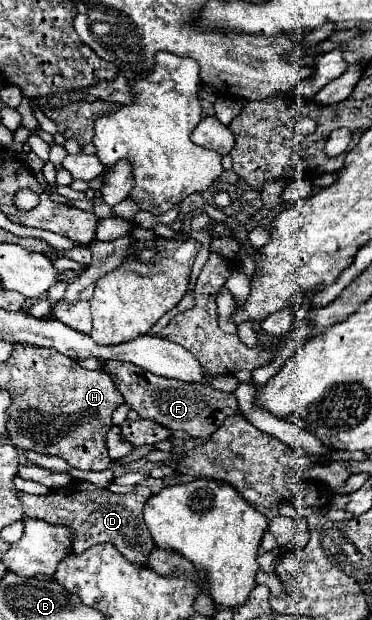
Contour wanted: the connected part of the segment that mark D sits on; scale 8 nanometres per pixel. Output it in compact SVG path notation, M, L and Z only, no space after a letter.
M73 480L69 486L51 490L47 496L21 494L25 516L39 518L49 524L63 524L73 528L73 554L81 554L97 542L113 544L129 562L147 566L147 554L153 548L151 534L143 522L143 504L151 496L147 486L137 486L129 494L113 494L107 488L97 488L89 482Z

